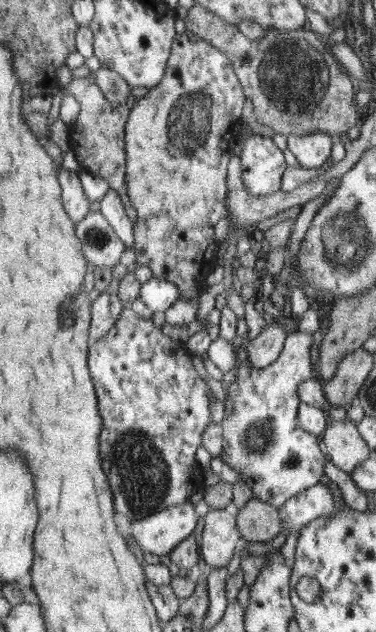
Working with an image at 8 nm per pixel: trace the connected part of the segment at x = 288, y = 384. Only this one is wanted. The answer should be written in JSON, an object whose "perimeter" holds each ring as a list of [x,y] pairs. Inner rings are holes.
{"perimeter":[[[291,332],[285,339],[279,357],[271,365],[259,368],[255,367],[249,359],[242,359],[236,371],[235,381],[228,385],[227,397],[225,397],[222,418],[222,451],[224,451],[224,454],[221,453],[222,459],[251,487],[253,498],[277,508],[304,489],[320,483],[323,467],[326,467],[325,455],[319,451],[317,436],[304,430],[298,421],[298,409],[301,407],[298,385],[302,381],[316,378],[309,352],[314,341],[313,333]]]}

